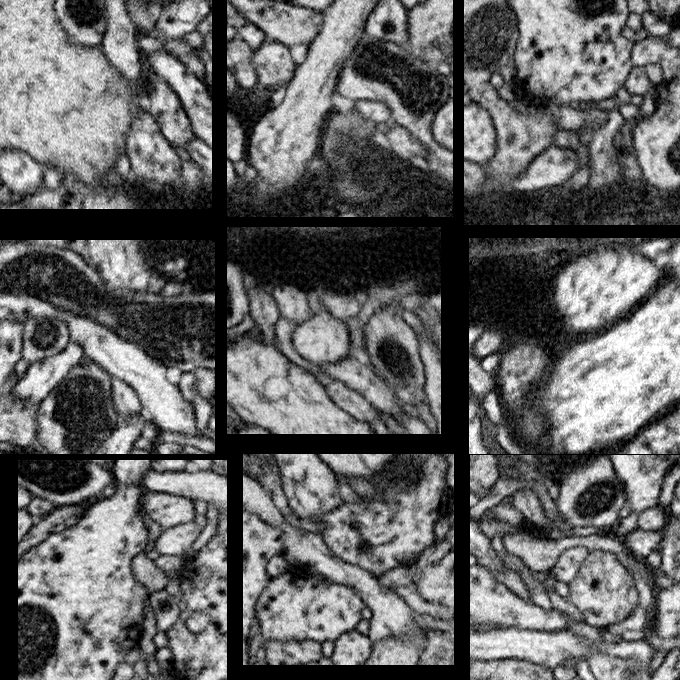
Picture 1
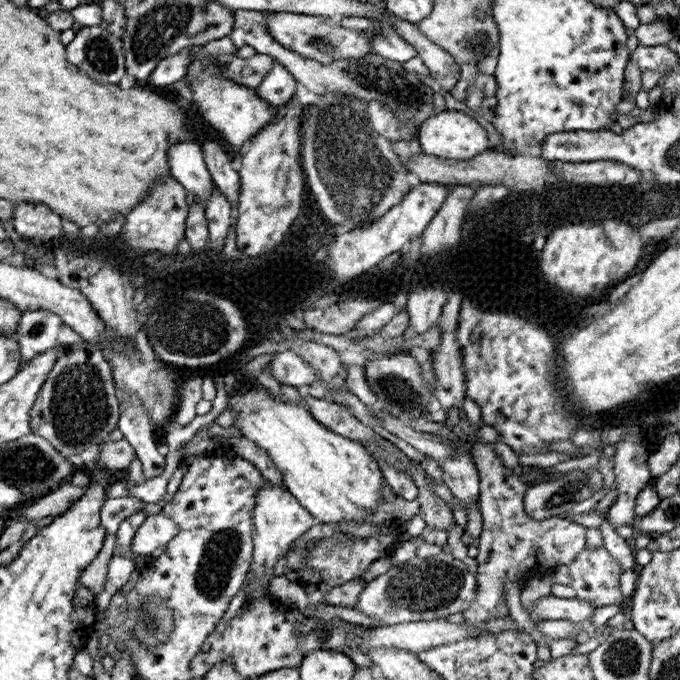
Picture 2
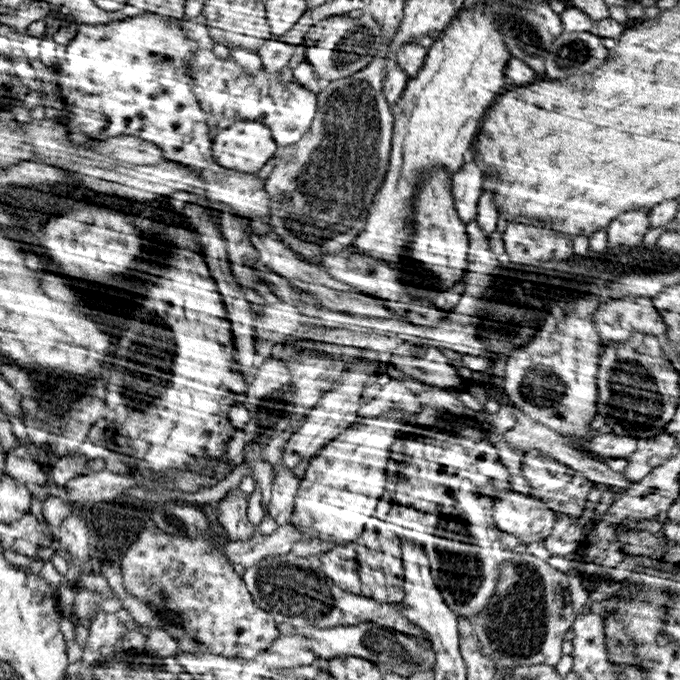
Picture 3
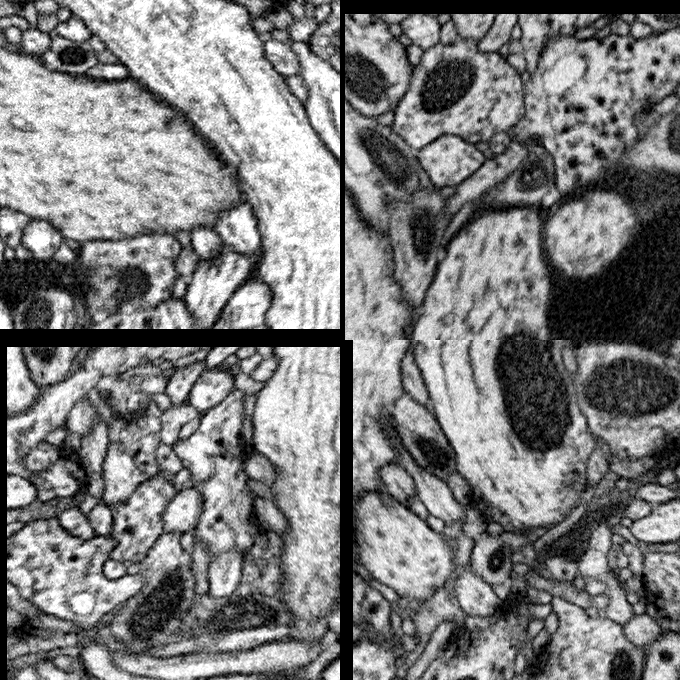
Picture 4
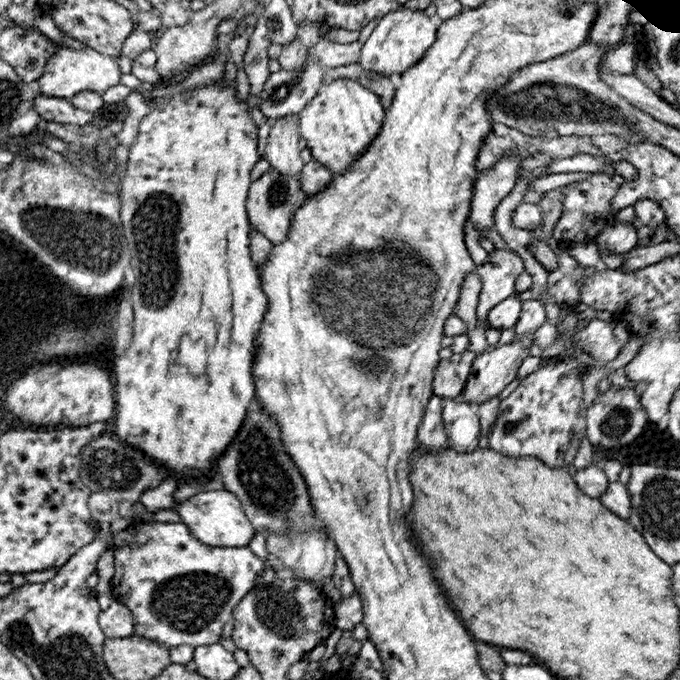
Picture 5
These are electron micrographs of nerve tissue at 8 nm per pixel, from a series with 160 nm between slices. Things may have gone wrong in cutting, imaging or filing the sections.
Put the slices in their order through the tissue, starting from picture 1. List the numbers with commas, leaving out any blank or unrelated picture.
1, 2, 3, 4, 5

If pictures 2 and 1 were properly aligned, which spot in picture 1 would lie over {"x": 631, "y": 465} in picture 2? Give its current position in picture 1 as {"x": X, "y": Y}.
{"x": 632, "y": 483}

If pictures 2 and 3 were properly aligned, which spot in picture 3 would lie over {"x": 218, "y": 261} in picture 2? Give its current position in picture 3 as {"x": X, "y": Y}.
{"x": 473, "y": 263}

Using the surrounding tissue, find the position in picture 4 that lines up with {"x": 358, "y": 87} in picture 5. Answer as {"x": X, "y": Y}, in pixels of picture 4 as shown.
{"x": 403, "y": 603}

